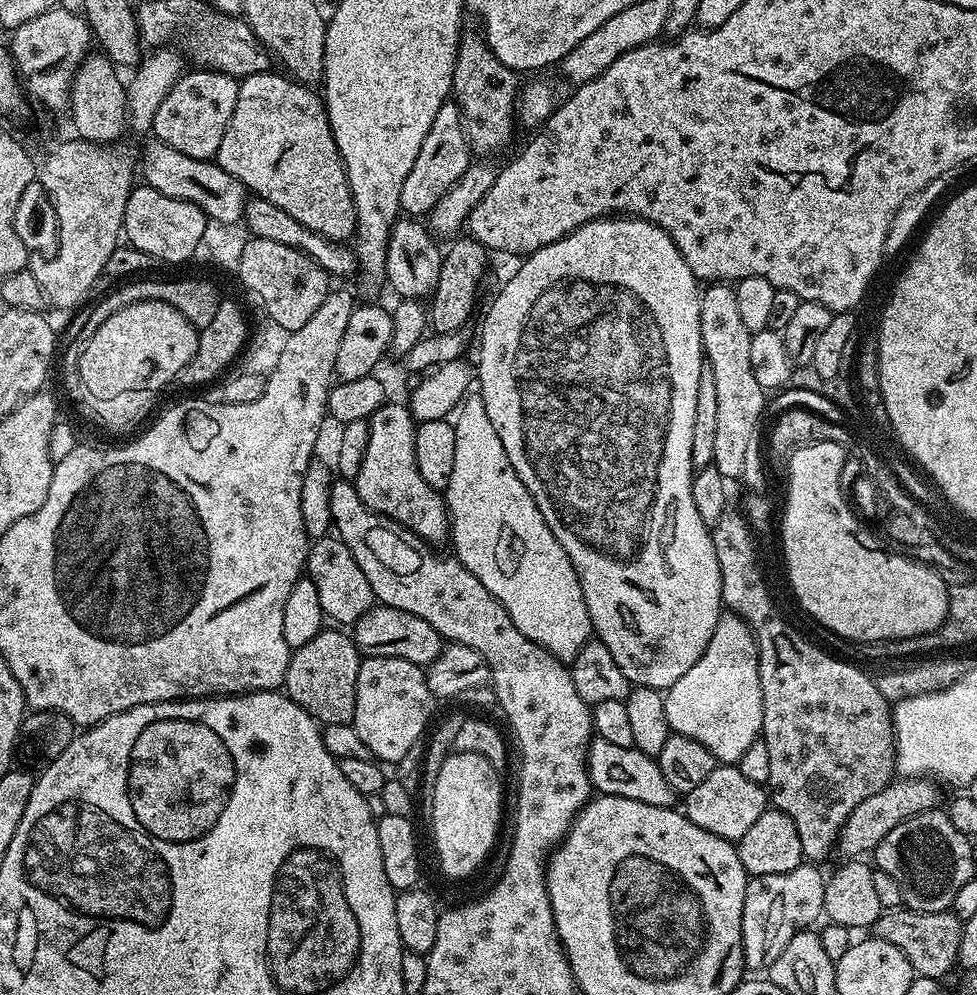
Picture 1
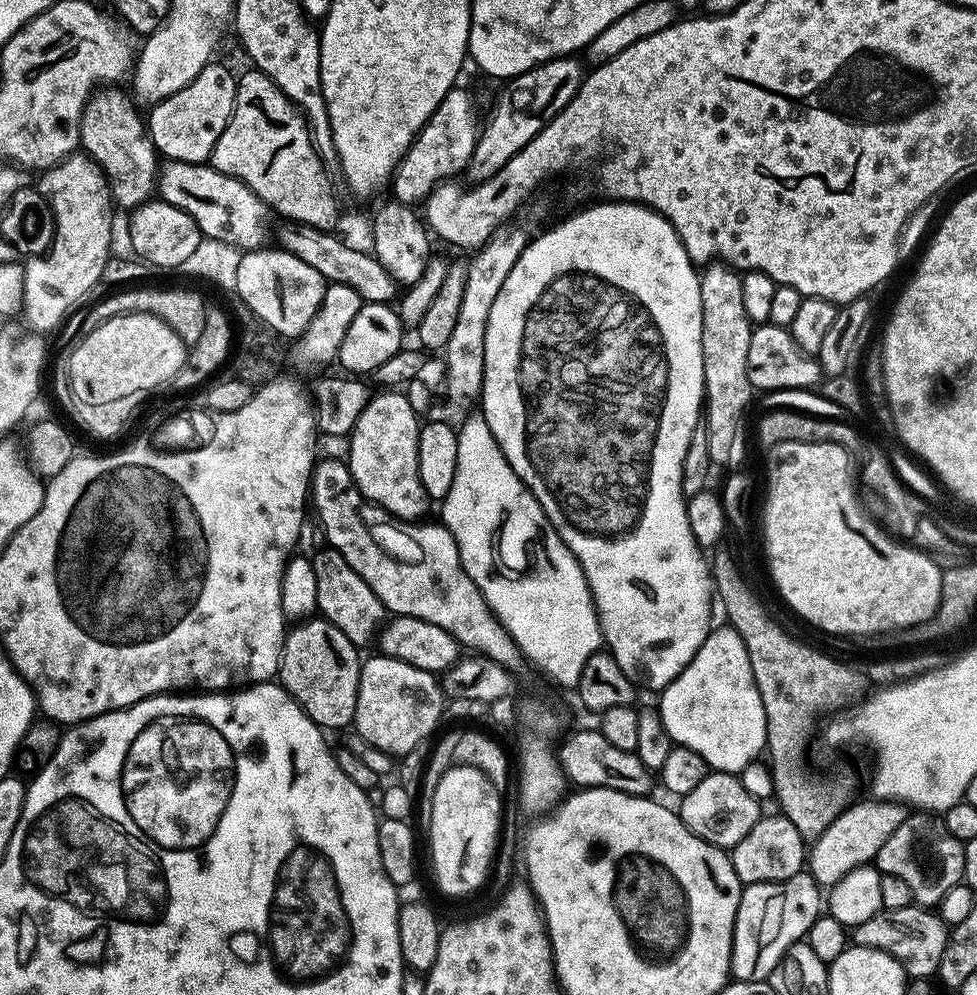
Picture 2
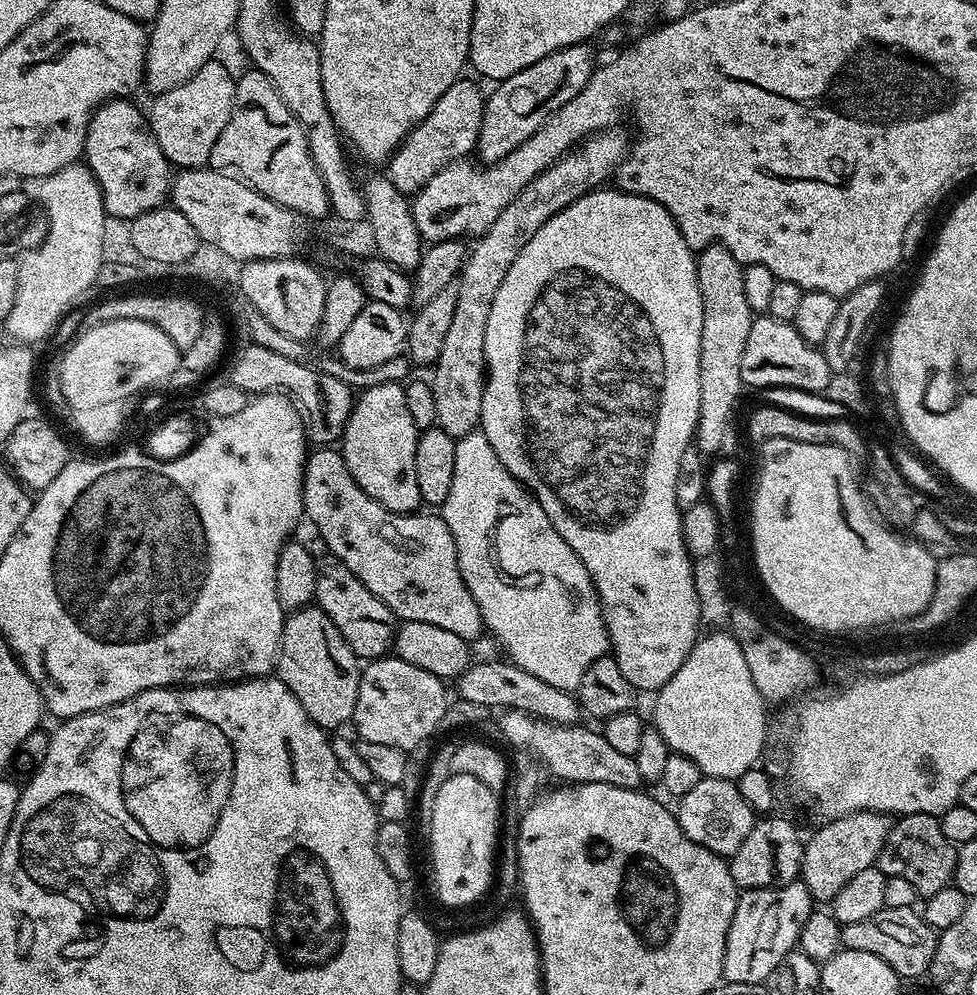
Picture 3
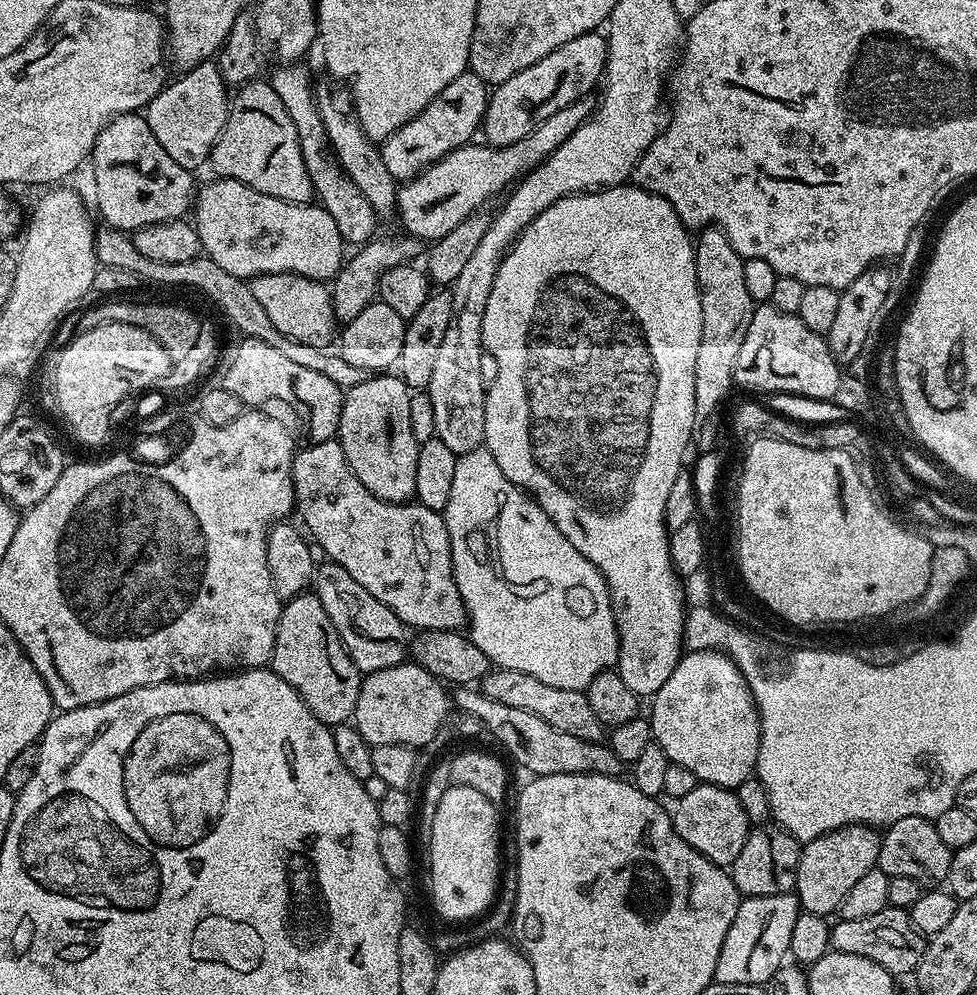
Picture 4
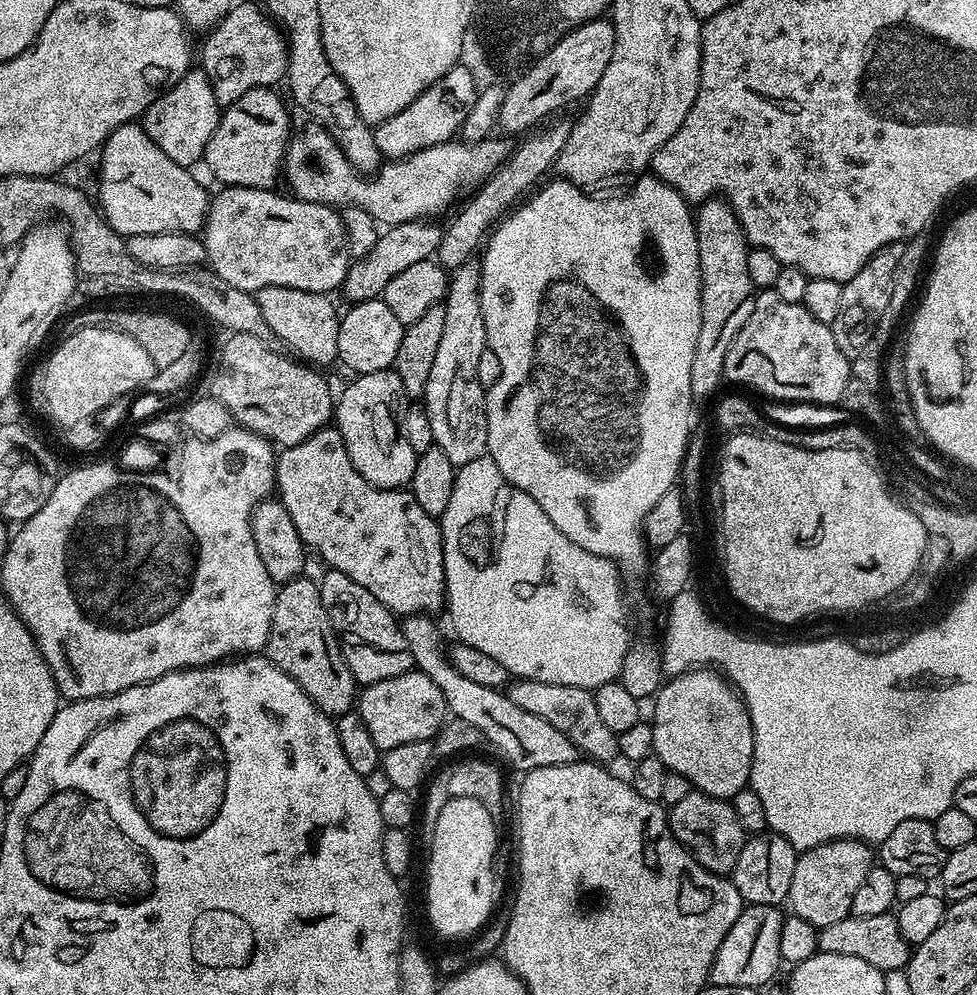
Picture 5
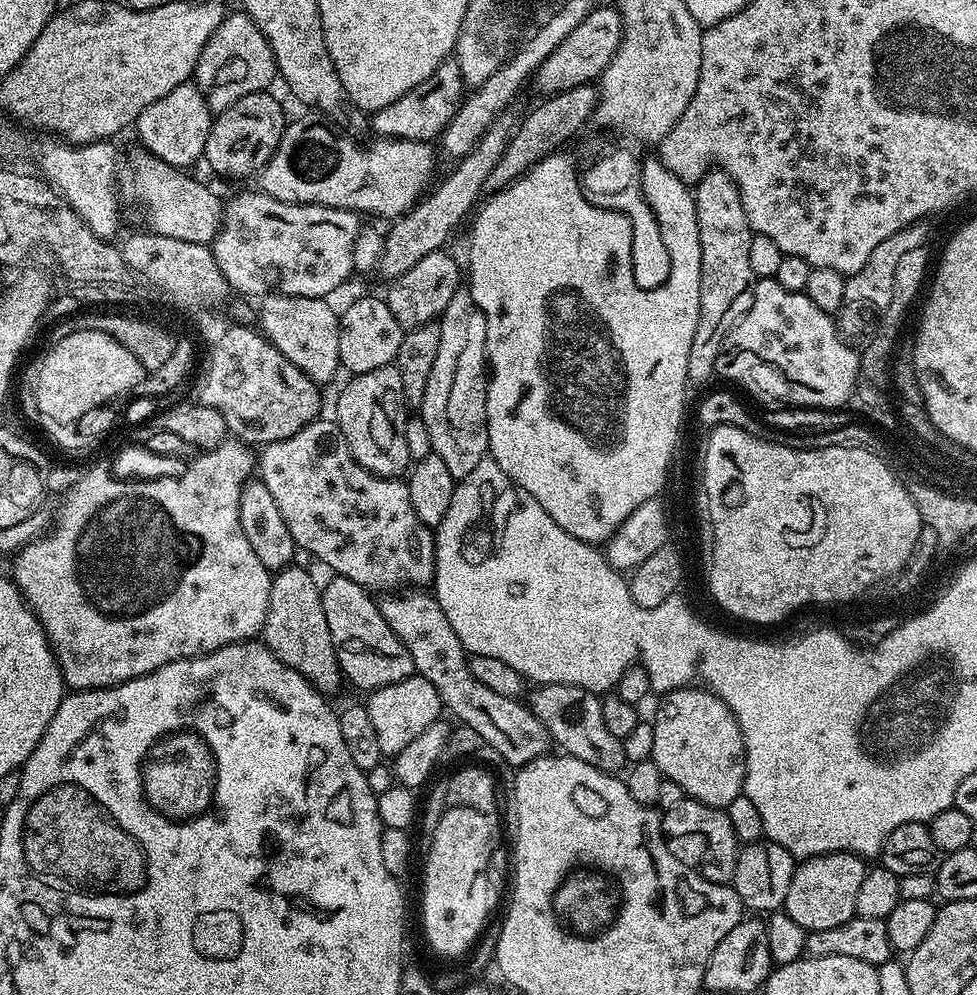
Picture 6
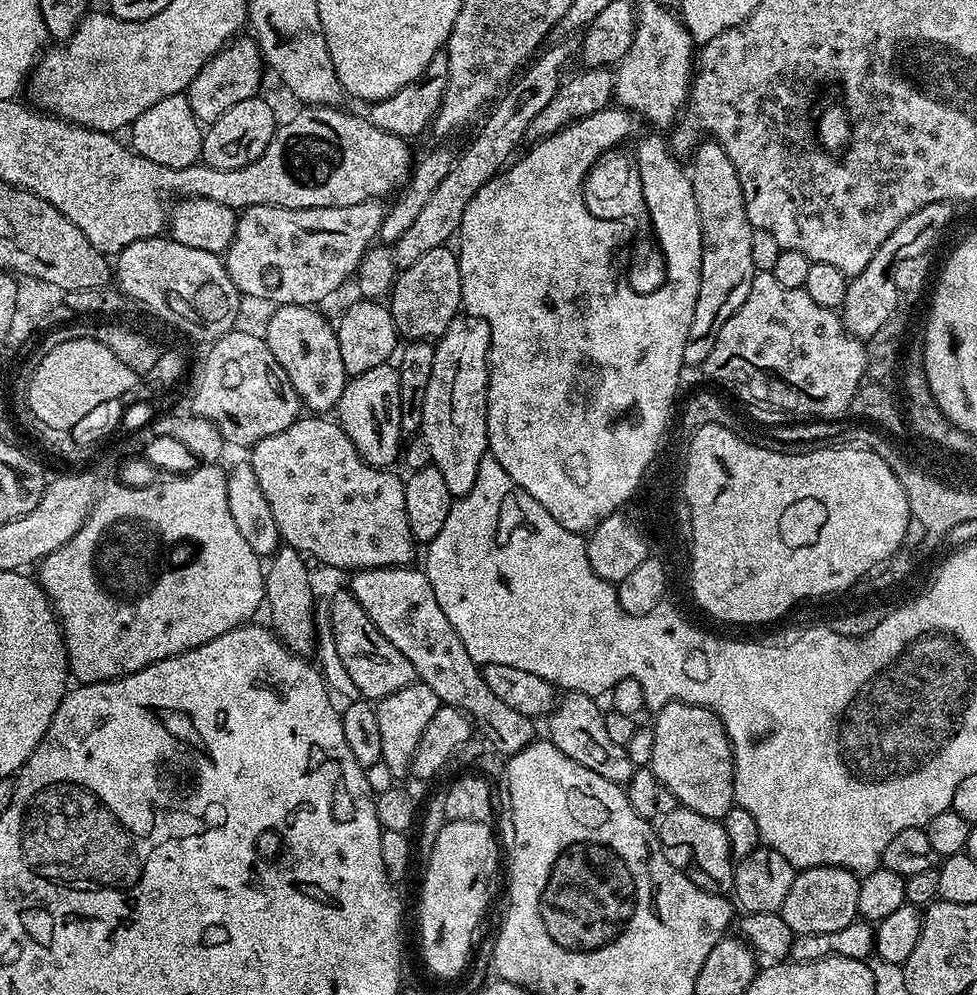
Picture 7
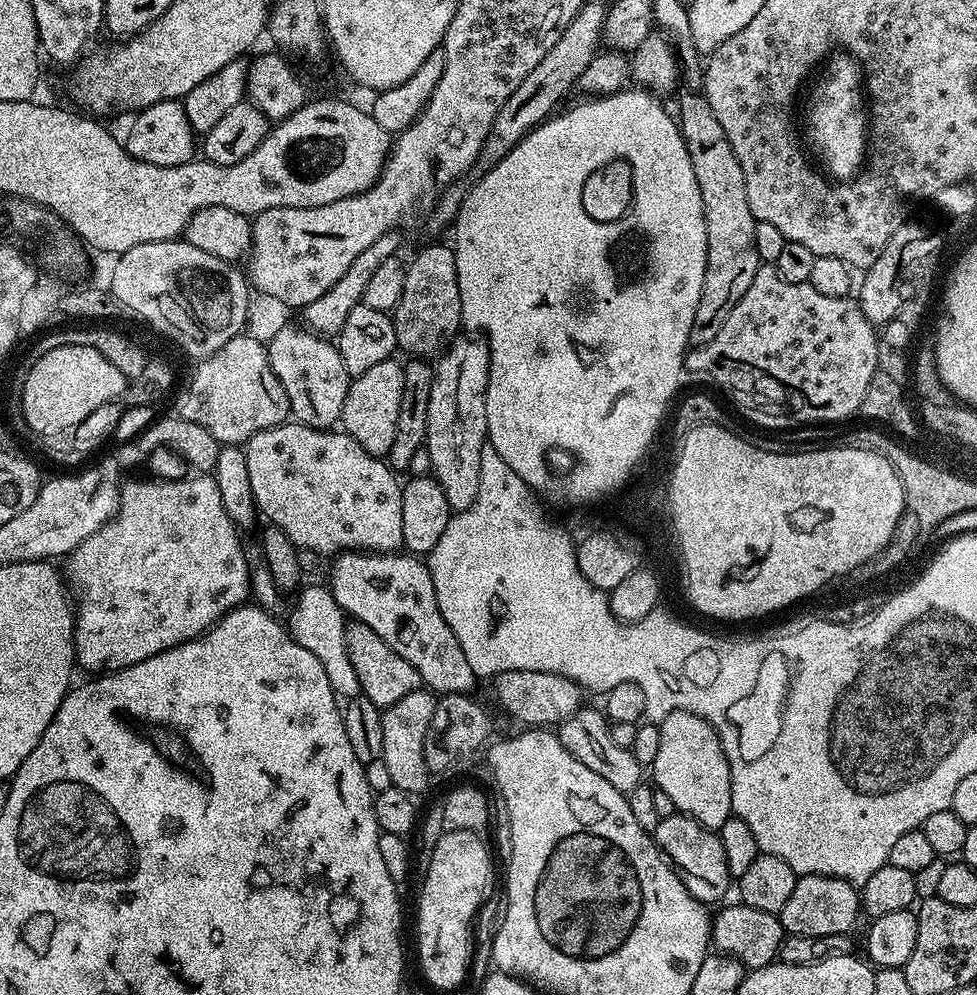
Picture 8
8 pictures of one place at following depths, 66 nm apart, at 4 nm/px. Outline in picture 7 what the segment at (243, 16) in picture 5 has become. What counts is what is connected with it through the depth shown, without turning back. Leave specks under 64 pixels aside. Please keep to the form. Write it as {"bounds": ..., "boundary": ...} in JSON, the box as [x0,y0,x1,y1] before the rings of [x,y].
{"bounds":[186,39,266,125],"boundary":[[[240,39],[229,40],[213,60],[206,61],[202,70],[198,70],[198,74],[193,78],[192,85],[186,90],[190,110],[194,110],[201,125],[213,124],[222,114],[226,114],[226,110],[230,110],[230,106],[237,102],[246,102],[246,98],[261,91],[260,79],[263,78],[264,72],[266,73],[266,65],[260,55],[260,46],[255,39]]]}

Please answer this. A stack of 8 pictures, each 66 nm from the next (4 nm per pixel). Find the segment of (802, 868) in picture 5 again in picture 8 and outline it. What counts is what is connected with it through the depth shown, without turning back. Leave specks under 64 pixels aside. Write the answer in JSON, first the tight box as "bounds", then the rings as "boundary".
{"bounds":[778,876,861,938],"boundary":[[[801,876],[797,879],[794,890],[786,901],[786,906],[782,906],[782,910],[778,915],[785,933],[790,936],[813,936],[814,938],[842,936],[851,933],[853,931],[851,928],[855,926],[856,919],[861,919],[860,893],[857,885],[851,884],[848,880],[843,880],[842,878],[834,878],[833,876]]]}

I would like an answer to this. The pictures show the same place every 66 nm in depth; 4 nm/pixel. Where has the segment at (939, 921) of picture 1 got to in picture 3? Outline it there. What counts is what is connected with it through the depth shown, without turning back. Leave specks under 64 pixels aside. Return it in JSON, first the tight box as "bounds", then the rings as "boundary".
{"bounds":[840,907,938,978],"boundary":[[[915,907],[894,910],[883,908],[862,922],[850,922],[840,930],[840,943],[850,950],[862,950],[865,954],[874,954],[893,968],[901,978],[921,976],[927,973],[934,958],[938,939],[937,929],[930,927],[923,915]]]}

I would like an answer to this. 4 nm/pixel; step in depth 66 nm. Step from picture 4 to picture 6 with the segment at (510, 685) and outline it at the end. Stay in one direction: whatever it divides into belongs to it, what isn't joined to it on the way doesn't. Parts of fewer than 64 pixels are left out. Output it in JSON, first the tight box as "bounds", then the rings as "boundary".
{"bounds":[526,684,625,774],"boundary":[[[569,684],[536,686],[531,692],[526,703],[544,723],[551,743],[555,747],[557,744],[561,753],[578,758],[603,772],[616,774],[621,771],[620,767],[625,767],[624,741],[606,730],[606,721],[602,718],[602,700],[597,693]]]}

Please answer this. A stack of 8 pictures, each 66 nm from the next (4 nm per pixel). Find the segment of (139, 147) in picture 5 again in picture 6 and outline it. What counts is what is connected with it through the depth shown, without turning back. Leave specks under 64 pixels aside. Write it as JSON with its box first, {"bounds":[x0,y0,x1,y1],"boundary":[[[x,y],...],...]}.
{"bounds":[122,150,224,245],"boundary":[[[135,150],[128,156],[128,185],[122,192],[140,211],[145,220],[147,231],[155,236],[178,238],[182,242],[211,245],[220,232],[224,221],[224,204],[206,185],[187,171],[162,162],[154,154]]]}

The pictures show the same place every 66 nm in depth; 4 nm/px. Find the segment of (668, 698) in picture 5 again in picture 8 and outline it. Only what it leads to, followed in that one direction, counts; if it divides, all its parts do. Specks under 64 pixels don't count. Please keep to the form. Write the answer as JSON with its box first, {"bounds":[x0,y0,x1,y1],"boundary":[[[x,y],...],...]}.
{"bounds":[650,712,733,830],"boundary":[[[671,712],[665,720],[659,721],[659,726],[662,739],[658,758],[654,758],[650,766],[655,787],[674,802],[677,813],[718,830],[722,822],[733,815],[730,766],[718,734],[702,717],[689,712]]]}

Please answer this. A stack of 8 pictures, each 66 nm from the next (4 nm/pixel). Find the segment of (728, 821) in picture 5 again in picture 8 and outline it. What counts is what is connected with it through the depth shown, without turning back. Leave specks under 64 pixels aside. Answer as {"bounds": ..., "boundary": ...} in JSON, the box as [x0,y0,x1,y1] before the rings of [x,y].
{"bounds":[654,814,733,906],"boundary":[[[683,814],[662,817],[654,833],[654,839],[669,864],[680,873],[686,890],[695,900],[709,906],[715,900],[723,901],[728,892],[728,883],[733,883],[733,876],[726,866],[726,854],[722,851],[722,842],[713,829],[702,826],[694,818]]]}

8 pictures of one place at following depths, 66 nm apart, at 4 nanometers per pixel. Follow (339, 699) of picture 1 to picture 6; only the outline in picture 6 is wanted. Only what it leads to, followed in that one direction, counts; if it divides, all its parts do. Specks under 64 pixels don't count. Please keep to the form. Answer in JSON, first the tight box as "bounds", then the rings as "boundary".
{"bounds":[262,566,345,698],"boundary":[[[289,566],[275,573],[270,586],[270,602],[262,633],[262,642],[286,666],[298,670],[329,698],[345,683],[344,673],[340,671],[337,644],[332,641],[330,626],[326,626],[326,610],[322,610],[321,585],[304,568]]]}

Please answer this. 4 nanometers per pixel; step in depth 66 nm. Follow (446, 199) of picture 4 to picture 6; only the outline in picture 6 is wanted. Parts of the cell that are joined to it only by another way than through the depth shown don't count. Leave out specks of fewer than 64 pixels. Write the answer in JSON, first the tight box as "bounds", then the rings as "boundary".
{"bounds":[258,120,436,218],"boundary":[[[296,120],[285,127],[274,154],[258,173],[259,191],[265,192],[270,198],[278,198],[278,202],[321,204],[327,208],[346,208],[357,214],[369,212],[372,216],[399,218],[411,210],[433,183],[432,171],[436,168],[436,156],[432,153],[433,145],[429,141],[376,138],[373,144],[363,148],[353,137],[324,124]]]}

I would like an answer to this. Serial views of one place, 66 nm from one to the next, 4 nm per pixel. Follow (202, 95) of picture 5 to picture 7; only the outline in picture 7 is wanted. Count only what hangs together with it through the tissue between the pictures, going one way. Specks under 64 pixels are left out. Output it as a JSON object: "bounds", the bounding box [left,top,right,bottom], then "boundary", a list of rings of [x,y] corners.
{"bounds":[130,95,204,168],"boundary":[[[187,95],[162,98],[162,102],[154,102],[146,114],[142,114],[130,125],[130,147],[136,155],[150,162],[158,162],[158,166],[185,168],[201,159],[204,146],[204,132],[197,120],[194,110],[190,110]]]}

